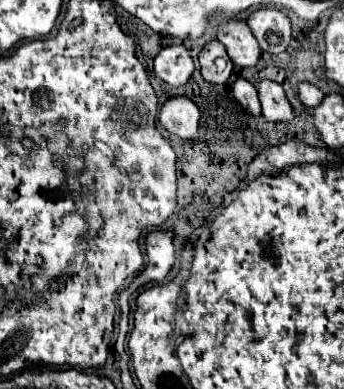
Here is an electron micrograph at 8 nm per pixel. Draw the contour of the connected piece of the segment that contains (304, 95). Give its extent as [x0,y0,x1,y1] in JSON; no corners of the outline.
[299,84,325,110]

